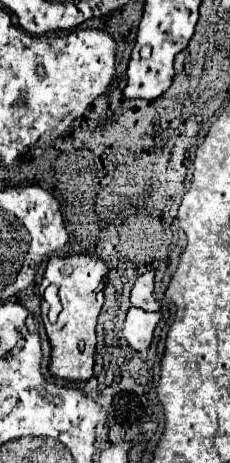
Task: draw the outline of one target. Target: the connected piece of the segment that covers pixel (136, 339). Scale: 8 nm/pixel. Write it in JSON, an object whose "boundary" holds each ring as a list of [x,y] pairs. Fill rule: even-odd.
{"boundary":[[[130,308],[126,314],[124,328],[122,328],[122,334],[128,346],[134,348],[136,352],[146,350],[152,342],[154,328],[160,322],[160,318],[162,318],[160,312],[144,312],[140,308]]]}

